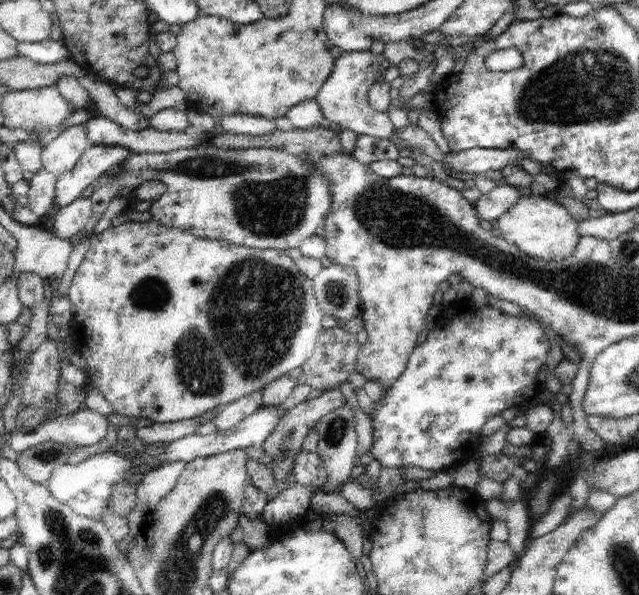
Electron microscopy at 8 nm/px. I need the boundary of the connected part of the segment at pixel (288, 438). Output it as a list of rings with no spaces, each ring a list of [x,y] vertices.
[[[333,388],[325,390],[319,397],[308,397],[300,404],[285,411],[285,415],[281,417],[281,421],[279,421],[277,427],[273,429],[273,433],[271,433],[260,446],[265,453],[272,457],[273,464],[265,466],[271,468],[271,472],[273,472],[273,476],[275,476],[275,480],[277,480],[279,484],[282,484],[281,479],[287,477],[287,475],[289,479],[286,483],[289,481],[293,483],[291,468],[294,464],[295,456],[302,451],[302,443],[308,431],[313,428],[323,416],[327,415],[327,413],[331,413],[333,409],[339,409],[341,405],[345,405],[345,401],[345,396],[343,396],[341,390],[339,390],[339,388]]]

